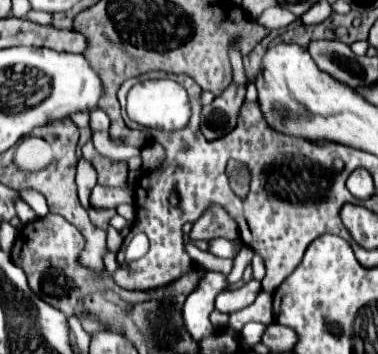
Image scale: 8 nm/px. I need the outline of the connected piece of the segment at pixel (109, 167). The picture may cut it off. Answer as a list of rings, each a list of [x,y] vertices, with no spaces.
[[[86,142],[82,146],[82,156],[88,162],[92,162],[92,166],[96,168],[98,184],[102,184],[102,186],[128,186],[128,180],[126,180],[128,166],[126,166],[126,162],[110,162],[108,158],[104,158],[96,152],[92,142]]]

